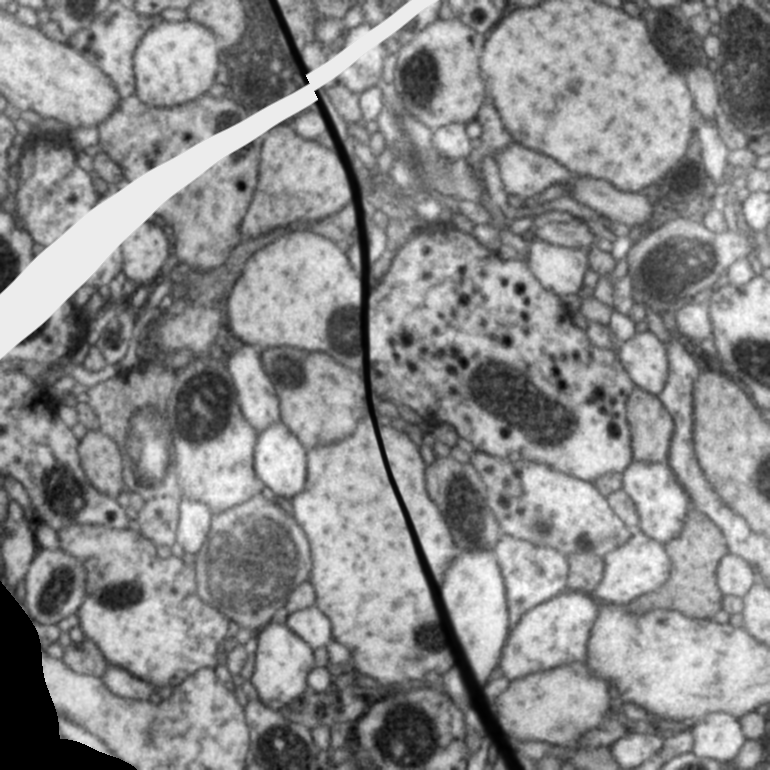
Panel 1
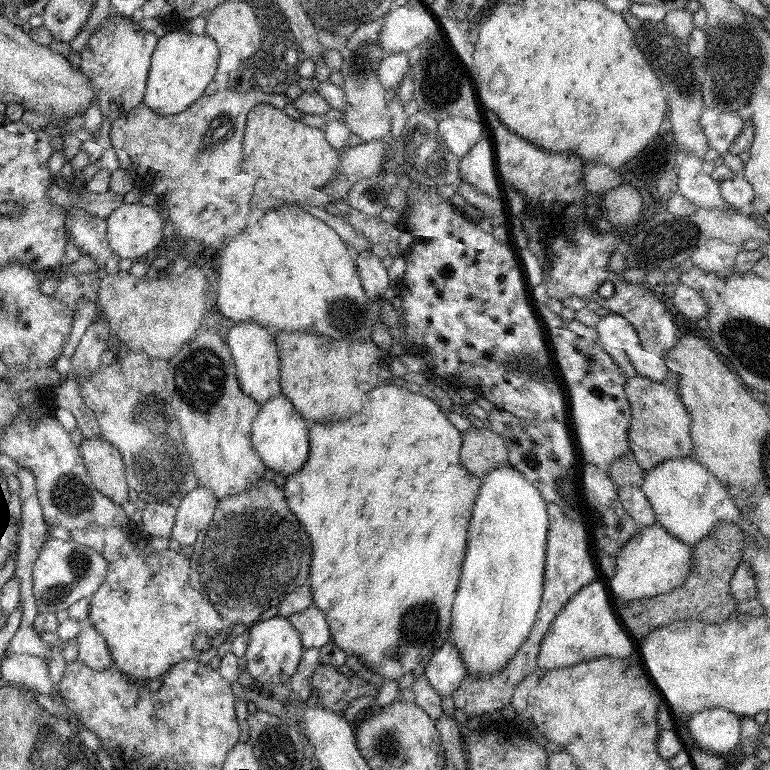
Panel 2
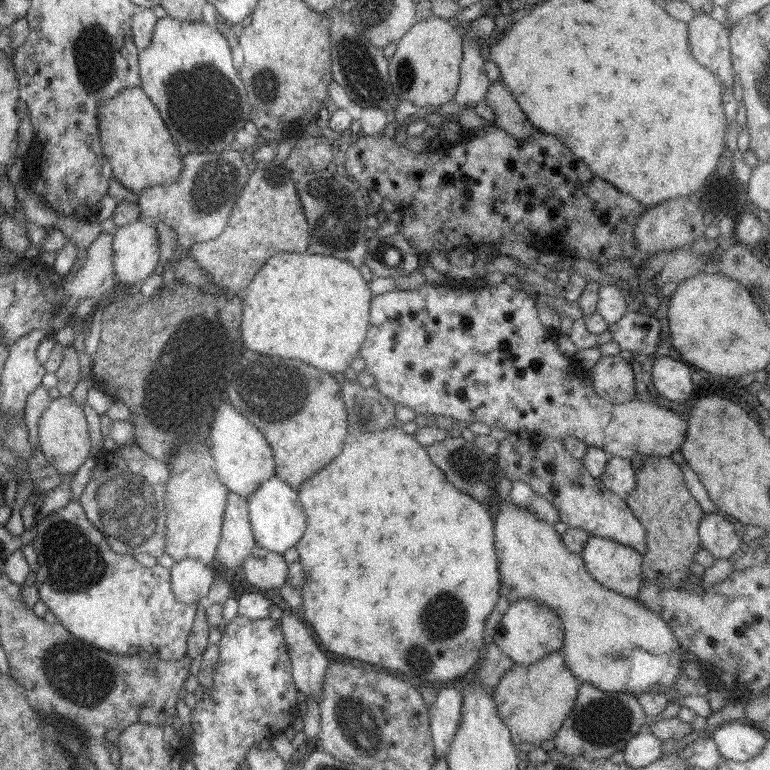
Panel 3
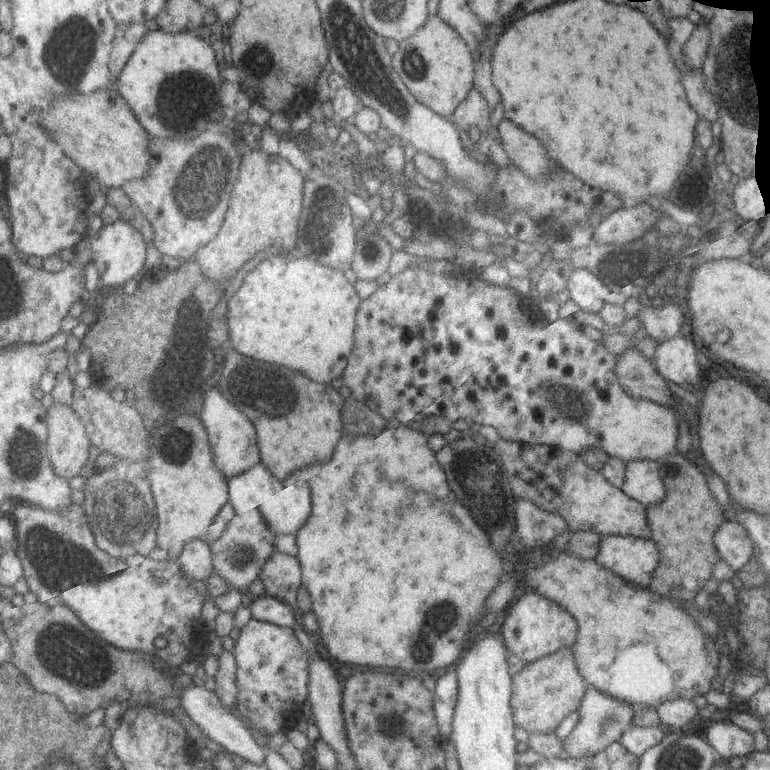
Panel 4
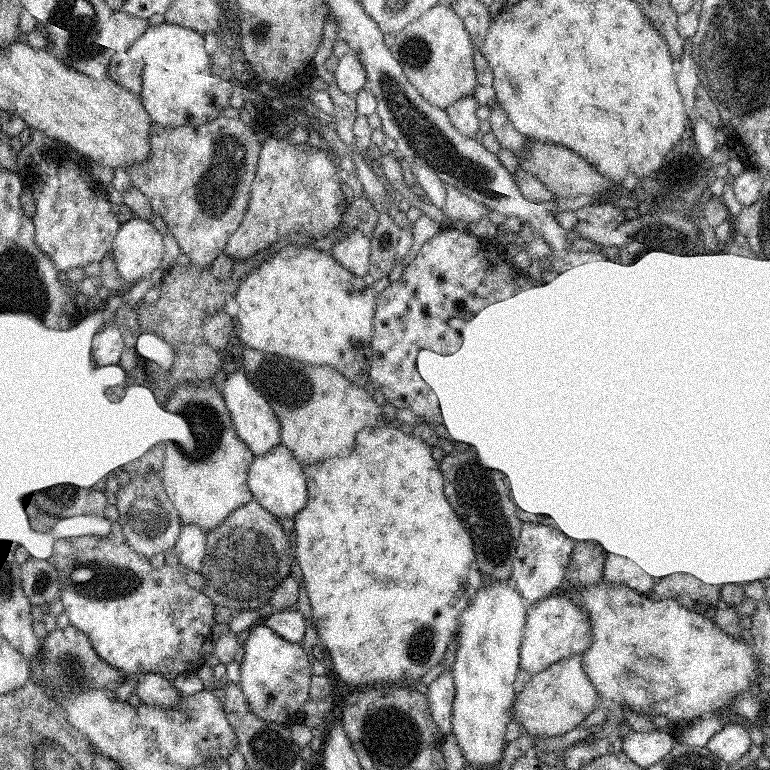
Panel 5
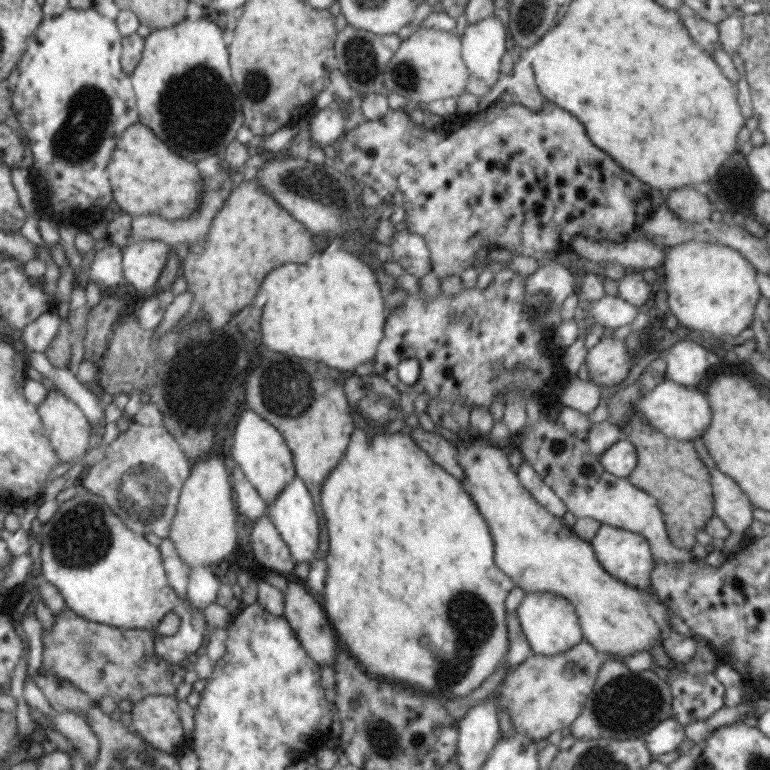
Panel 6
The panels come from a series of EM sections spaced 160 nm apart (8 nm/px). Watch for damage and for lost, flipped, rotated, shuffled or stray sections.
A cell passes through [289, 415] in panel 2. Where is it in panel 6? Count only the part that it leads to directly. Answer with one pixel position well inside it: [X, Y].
[296, 516]

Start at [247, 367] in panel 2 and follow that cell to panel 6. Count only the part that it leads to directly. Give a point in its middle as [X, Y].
[259, 447]

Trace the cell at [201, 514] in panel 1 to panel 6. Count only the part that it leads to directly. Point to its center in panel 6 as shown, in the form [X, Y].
[204, 585]

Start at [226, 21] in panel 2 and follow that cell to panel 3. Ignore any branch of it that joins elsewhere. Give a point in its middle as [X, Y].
[183, 2]

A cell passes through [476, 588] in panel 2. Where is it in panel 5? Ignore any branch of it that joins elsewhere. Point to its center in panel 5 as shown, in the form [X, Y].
[491, 628]

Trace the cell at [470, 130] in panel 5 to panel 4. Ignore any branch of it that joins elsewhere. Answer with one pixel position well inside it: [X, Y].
[475, 111]

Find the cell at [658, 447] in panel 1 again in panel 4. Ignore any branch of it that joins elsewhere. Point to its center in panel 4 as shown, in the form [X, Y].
[637, 376]

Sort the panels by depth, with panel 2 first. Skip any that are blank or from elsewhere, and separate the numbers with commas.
2, 1, 5, 4, 3, 6

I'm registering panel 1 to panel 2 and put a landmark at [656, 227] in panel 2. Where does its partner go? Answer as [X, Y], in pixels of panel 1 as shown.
[682, 245]

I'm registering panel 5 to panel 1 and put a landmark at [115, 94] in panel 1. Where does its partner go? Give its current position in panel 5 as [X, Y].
[127, 111]

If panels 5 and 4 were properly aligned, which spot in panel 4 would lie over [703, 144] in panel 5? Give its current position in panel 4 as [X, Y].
[704, 153]

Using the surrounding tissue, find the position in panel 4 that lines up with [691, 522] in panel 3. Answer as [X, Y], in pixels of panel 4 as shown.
[706, 520]

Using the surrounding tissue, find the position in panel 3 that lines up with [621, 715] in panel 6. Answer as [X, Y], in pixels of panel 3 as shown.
[597, 733]

